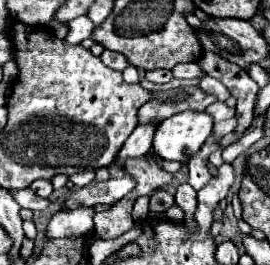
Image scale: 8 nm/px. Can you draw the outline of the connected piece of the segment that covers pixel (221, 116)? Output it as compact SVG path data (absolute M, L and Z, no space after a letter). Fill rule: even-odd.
M214 102L212 106L206 108L206 112L218 122L218 120L226 120L226 118L232 118L234 116L234 108L226 106L226 102Z

